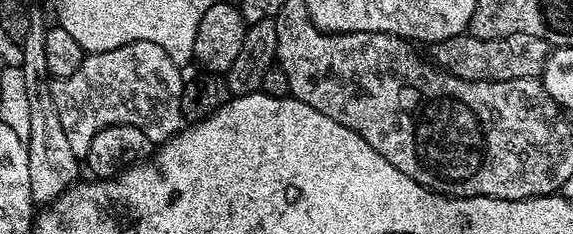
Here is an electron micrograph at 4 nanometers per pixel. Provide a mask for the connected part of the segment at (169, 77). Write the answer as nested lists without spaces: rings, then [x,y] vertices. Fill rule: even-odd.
[[[134,41],[113,47],[113,51],[86,54],[73,75],[54,78],[53,103],[57,103],[61,127],[65,127],[76,157],[86,158],[97,131],[110,125],[137,127],[153,143],[168,141],[185,125],[181,111],[183,72],[157,43]]]

